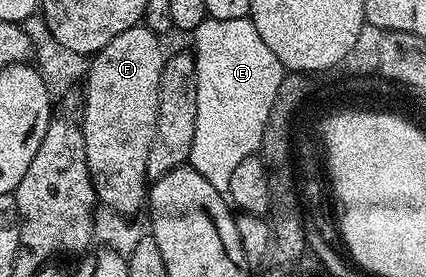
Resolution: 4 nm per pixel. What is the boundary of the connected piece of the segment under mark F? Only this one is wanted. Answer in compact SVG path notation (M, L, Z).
M146 26L122 30L118 38L111 40L102 51L91 57L86 79L82 88L84 94L84 145L86 162L92 185L101 205L113 213L135 217L135 212L145 207L146 193L150 181L146 174L146 158L150 158L152 142L156 139L156 119L160 111L160 83L166 59L166 51L160 45L161 37Z

